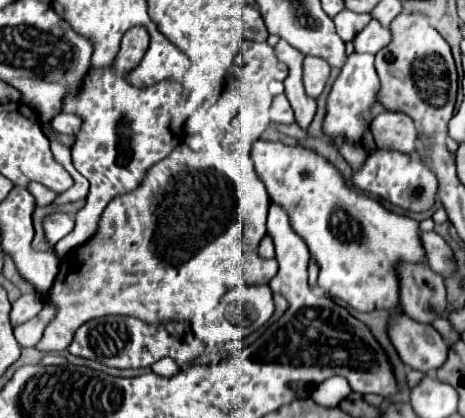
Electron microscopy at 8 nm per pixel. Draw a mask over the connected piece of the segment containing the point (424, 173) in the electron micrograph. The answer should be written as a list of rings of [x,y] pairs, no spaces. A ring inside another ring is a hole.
[[[372,152],[366,160],[366,164],[354,172],[352,182],[356,188],[362,192],[392,202],[394,206],[400,206],[410,212],[424,212],[434,206],[434,196],[438,188],[438,180],[434,172],[420,160],[420,158],[410,158],[408,154],[400,152]]]

